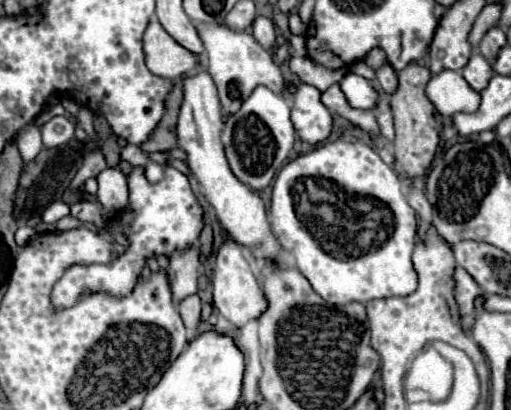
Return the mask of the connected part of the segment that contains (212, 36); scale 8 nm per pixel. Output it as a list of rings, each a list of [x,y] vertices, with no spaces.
[[[197,24],[197,30],[203,40],[207,60],[209,60],[207,72],[211,74],[211,78],[217,86],[221,108],[225,114],[235,114],[241,108],[243,100],[261,84],[267,86],[269,90],[273,90],[275,94],[281,94],[281,96],[287,94],[287,84],[283,80],[279,64],[269,56],[269,52],[265,52],[255,42],[255,38],[251,34],[237,32],[227,26],[221,26],[221,24]]]

